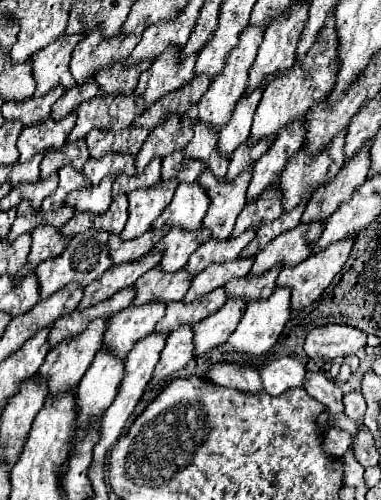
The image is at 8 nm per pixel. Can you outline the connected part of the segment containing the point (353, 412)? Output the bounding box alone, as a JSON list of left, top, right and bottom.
[343,392,365,422]

